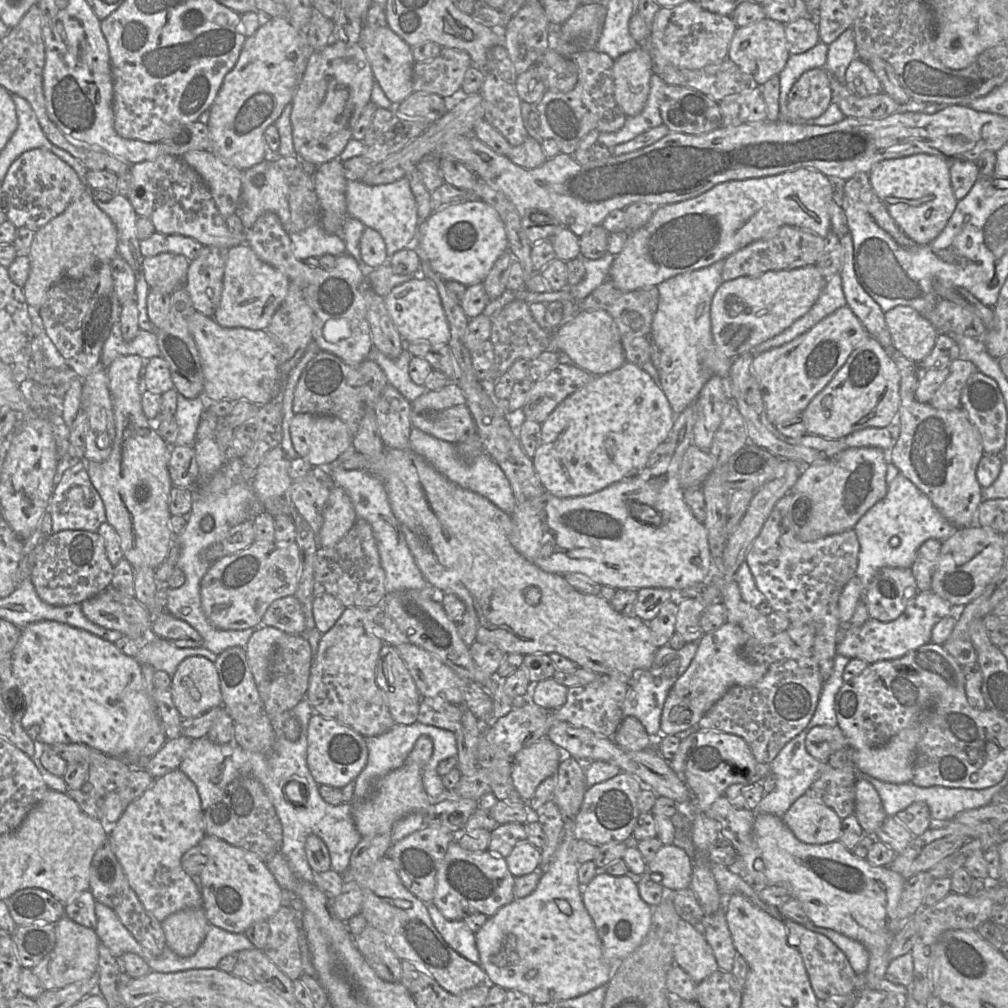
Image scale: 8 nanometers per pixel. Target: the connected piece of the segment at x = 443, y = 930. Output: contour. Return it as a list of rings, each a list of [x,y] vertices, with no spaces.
[[[432,901],[426,904],[434,926],[449,946],[469,961],[480,964],[475,933],[463,920],[447,920]]]

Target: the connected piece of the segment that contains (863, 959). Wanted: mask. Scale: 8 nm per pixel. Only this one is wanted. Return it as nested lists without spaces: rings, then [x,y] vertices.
[[[808,923],[804,927],[808,930],[828,937],[846,955],[856,974],[867,972],[869,952],[862,943],[832,929],[815,926],[813,923]]]

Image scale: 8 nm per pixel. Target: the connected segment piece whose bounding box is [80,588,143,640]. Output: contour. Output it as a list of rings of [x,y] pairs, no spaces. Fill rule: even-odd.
[[[109,588],[80,605],[83,614],[91,622],[108,630],[120,631],[134,640],[142,638],[143,632],[130,627],[122,605],[112,598]]]

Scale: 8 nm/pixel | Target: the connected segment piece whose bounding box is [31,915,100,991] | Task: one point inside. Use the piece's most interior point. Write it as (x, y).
(74, 958)

